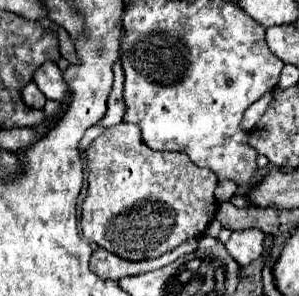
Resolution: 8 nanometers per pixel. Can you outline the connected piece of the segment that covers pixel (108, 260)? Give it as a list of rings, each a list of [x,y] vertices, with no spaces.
[[[187,240],[185,244],[165,252],[165,256],[159,256],[155,260],[141,260],[141,262],[129,262],[129,260],[123,260],[103,248],[97,248],[91,256],[91,268],[99,278],[105,278],[105,280],[119,280],[125,276],[137,276],[137,274],[143,274],[149,270],[157,270],[161,266],[167,266],[167,264],[175,262],[179,256],[195,252],[197,244],[199,244],[199,240]]]

